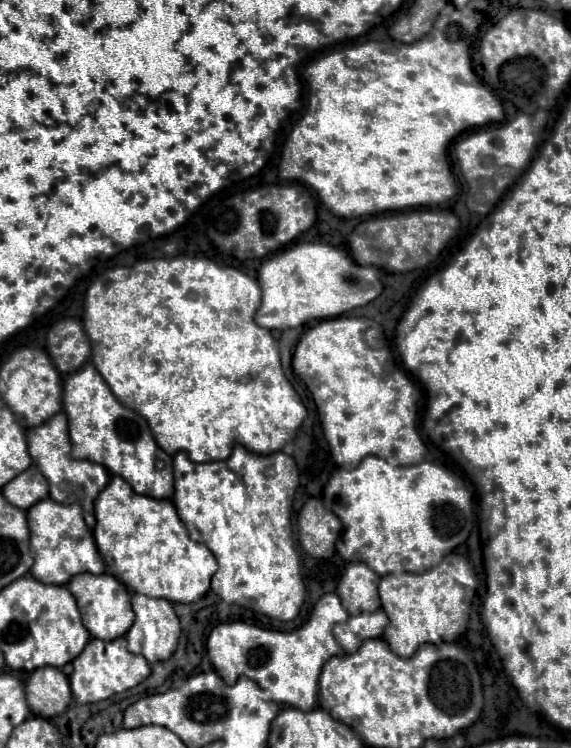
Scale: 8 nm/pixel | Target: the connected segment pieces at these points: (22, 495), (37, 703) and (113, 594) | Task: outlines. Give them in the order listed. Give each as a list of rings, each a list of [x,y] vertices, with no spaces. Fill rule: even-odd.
[[[32,464],[28,470],[18,474],[12,482],[2,488],[6,500],[22,510],[28,510],[38,500],[48,498],[48,480],[42,472]]]
[[[54,666],[38,668],[26,682],[26,702],[36,716],[54,718],[62,714],[72,700],[68,678]]]
[[[78,574],[68,584],[68,590],[78,602],[78,610],[82,614],[82,622],[86,630],[92,634],[92,638],[104,638],[104,642],[110,642],[112,638],[120,638],[128,632],[128,626],[132,626],[132,604],[130,604],[130,592],[128,588],[118,582],[110,574]]]

